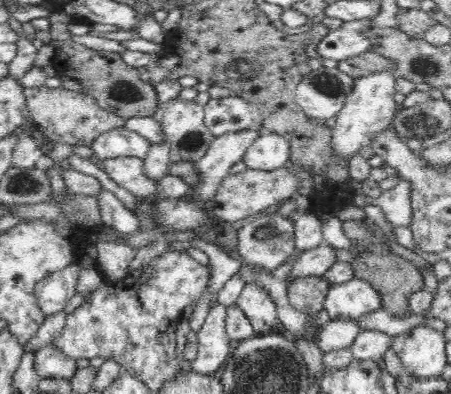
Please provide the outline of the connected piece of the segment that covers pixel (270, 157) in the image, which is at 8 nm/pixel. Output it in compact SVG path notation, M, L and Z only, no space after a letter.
M265 132L254 139L245 151L243 161L250 169L272 171L284 167L290 156L290 142L285 137Z

